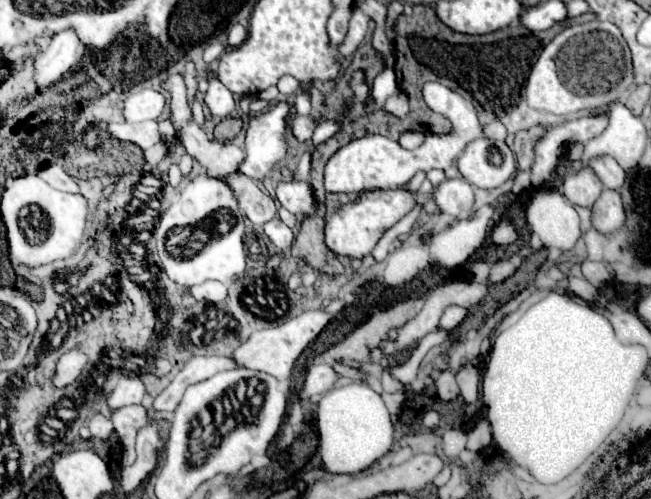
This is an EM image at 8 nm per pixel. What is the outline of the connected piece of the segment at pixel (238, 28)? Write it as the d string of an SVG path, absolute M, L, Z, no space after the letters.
M235 23L228 30L228 44L230 46L239 46L247 38L248 32L245 27Z

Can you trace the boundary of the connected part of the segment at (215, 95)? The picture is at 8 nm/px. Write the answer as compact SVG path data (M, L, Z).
M210 78L208 80L208 92L206 92L206 104L210 112L218 118L226 118L234 110L234 98L232 92L218 80Z

